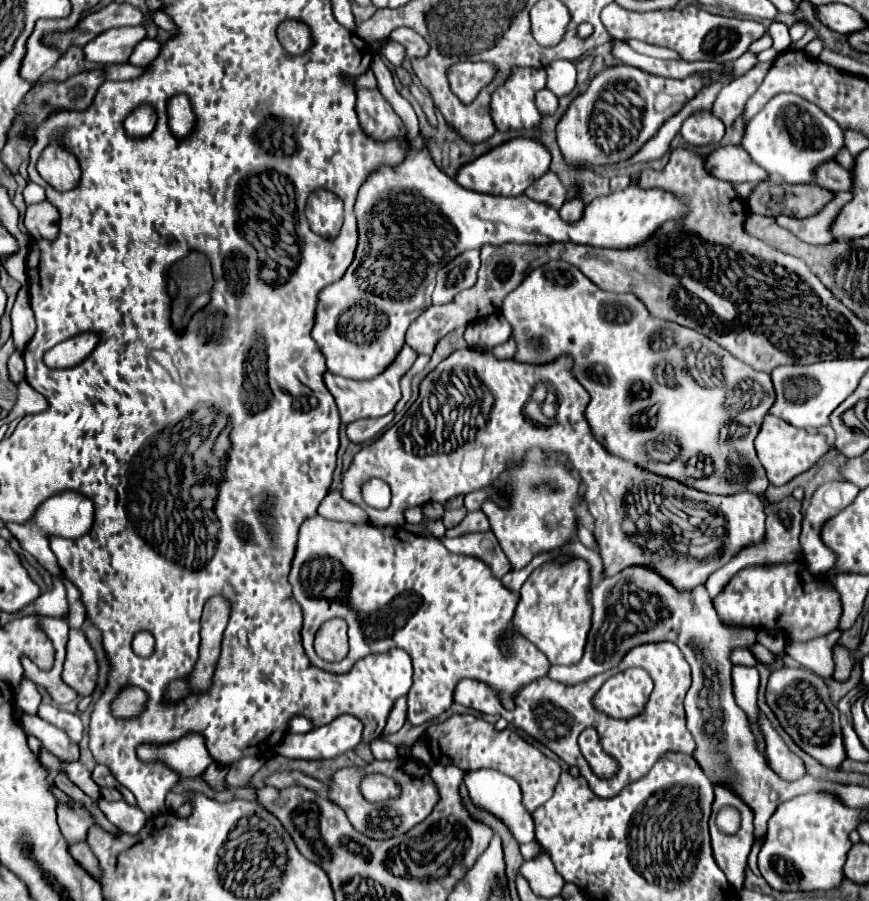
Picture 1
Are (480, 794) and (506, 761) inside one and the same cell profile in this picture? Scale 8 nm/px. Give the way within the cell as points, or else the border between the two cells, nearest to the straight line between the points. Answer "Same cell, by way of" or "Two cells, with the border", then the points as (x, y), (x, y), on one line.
Two cells, with the border (464, 773), (472, 772), (479, 768), (494, 768), (496, 771), (510, 776), (516, 780), (516, 783), (519, 783), (523, 795), (523, 806), (532, 813)

